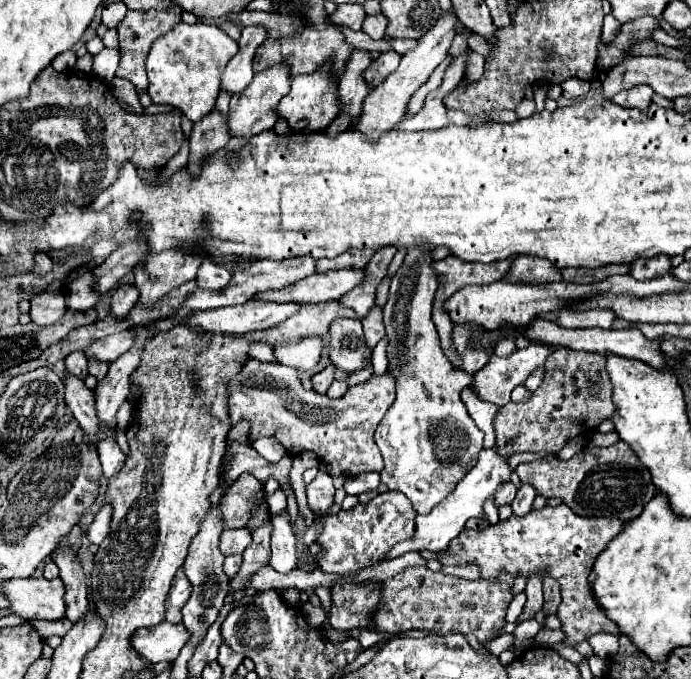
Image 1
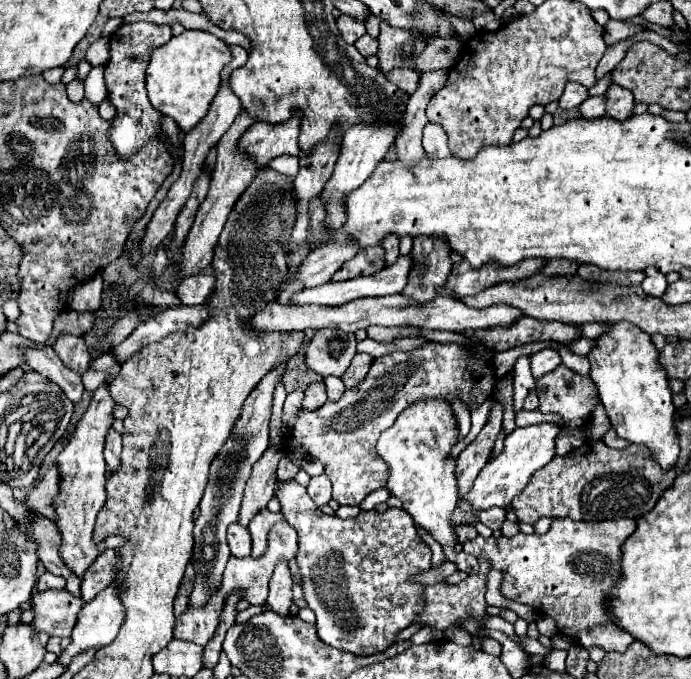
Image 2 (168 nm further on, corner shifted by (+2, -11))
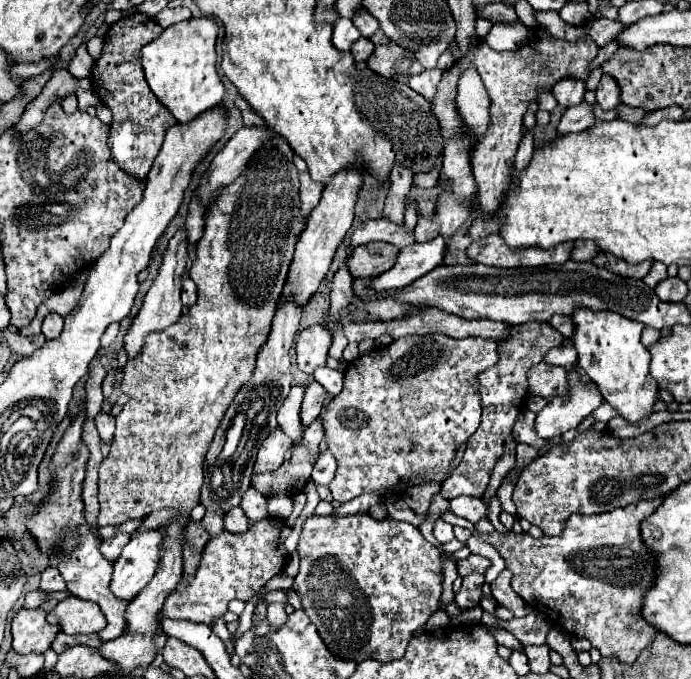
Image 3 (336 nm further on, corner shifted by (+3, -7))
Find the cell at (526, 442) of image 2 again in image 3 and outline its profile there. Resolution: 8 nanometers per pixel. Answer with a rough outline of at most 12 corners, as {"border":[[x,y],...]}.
{"border":[[569,372],[569,400],[551,400],[535,420],[539,438],[577,428],[603,396]]}

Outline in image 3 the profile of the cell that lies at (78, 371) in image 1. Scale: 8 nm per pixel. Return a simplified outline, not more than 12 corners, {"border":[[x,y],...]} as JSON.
{"border":[[49,314],[43,320],[43,334],[47,340],[63,332],[63,318]]}

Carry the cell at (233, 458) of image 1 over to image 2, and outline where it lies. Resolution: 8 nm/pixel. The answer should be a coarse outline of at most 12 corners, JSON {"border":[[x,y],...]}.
{"border":[[296,480],[304,600],[328,646],[372,656],[420,612],[432,550],[406,510],[346,520]]}

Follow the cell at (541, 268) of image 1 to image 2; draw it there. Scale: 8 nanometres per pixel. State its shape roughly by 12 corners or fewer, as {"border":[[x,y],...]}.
{"border":[[548,260],[544,274],[576,274],[580,264],[572,260]]}

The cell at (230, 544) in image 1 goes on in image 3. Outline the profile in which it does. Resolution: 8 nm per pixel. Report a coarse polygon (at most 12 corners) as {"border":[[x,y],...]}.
{"border":[[235,506],[225,516],[225,530],[245,534],[249,528],[247,516]]}

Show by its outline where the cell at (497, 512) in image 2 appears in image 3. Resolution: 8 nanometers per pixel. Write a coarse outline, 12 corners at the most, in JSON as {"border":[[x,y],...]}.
{"border":[[453,498],[451,512],[473,524],[487,518],[483,498]]}

